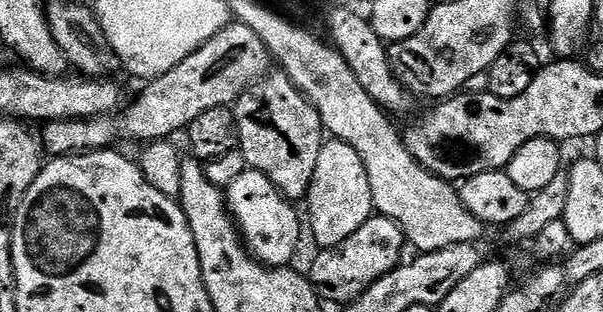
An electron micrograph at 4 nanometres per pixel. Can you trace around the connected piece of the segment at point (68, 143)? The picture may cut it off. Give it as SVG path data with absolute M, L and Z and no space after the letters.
M230 22L215 38L195 50L179 66L167 70L144 85L137 101L112 116L90 120L50 120L39 132L39 140L50 157L109 150L122 142L148 142L172 137L172 132L188 129L199 114L236 105L245 89L270 67L271 57L259 34L251 26Z

